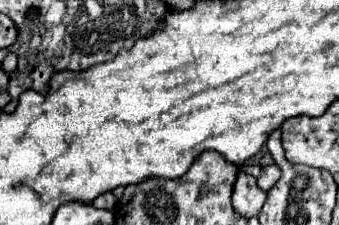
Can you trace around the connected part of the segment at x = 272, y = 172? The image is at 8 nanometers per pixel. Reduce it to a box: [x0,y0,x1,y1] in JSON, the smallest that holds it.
[258,164,280,192]

